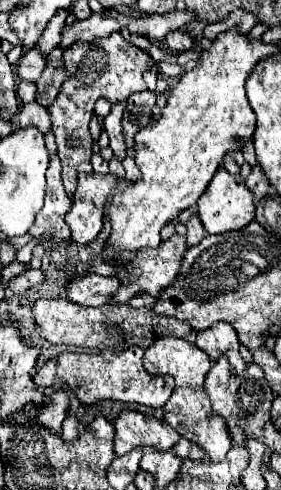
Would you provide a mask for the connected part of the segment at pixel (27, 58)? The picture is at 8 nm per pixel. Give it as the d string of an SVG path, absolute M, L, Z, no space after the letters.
M29 50L27 54L23 54L23 58L19 60L17 66L17 74L21 80L29 80L29 82L37 82L39 76L43 74L47 66L47 54L41 50Z

